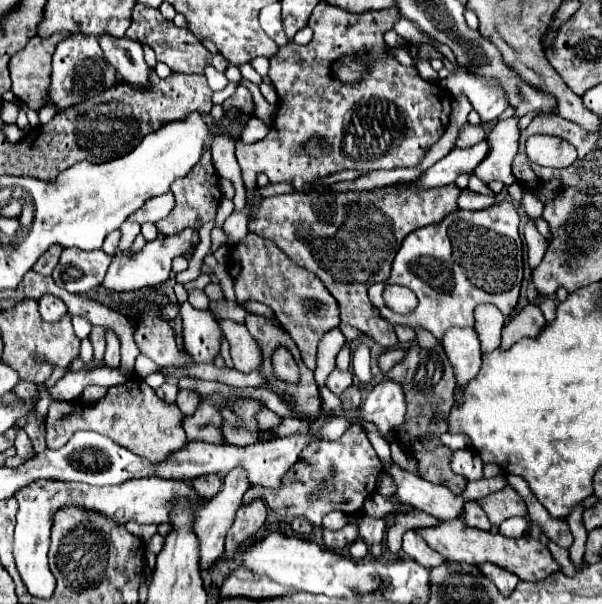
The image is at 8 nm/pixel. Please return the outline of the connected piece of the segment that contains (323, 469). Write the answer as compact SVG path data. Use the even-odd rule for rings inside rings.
M352 424L340 436L340 440L322 440L314 438L302 450L298 462L286 474L286 486L282 490L262 490L260 486L248 488L244 504L254 498L264 498L264 502L284 520L296 516L306 518L310 524L322 522L324 514L330 510L340 510L344 514L356 514L362 510L364 500L376 492L376 478L382 472L382 462L374 452L366 432Z

